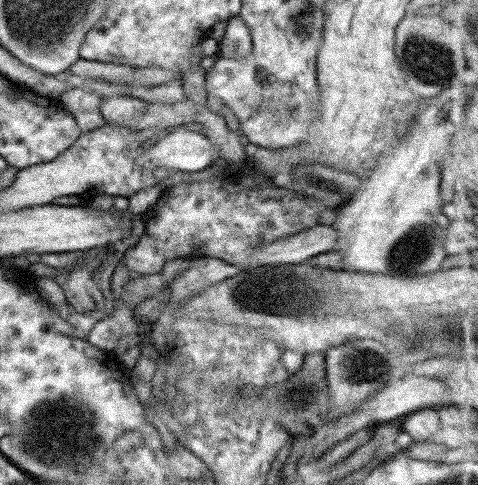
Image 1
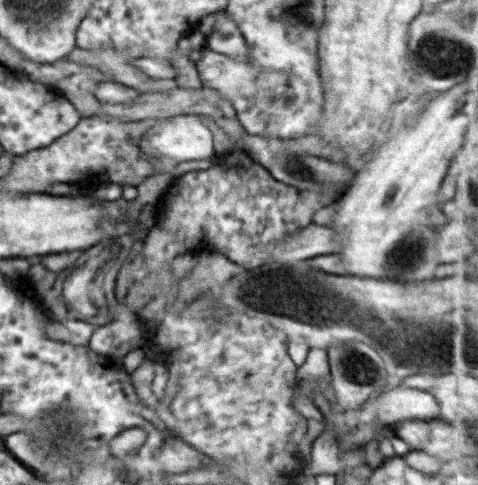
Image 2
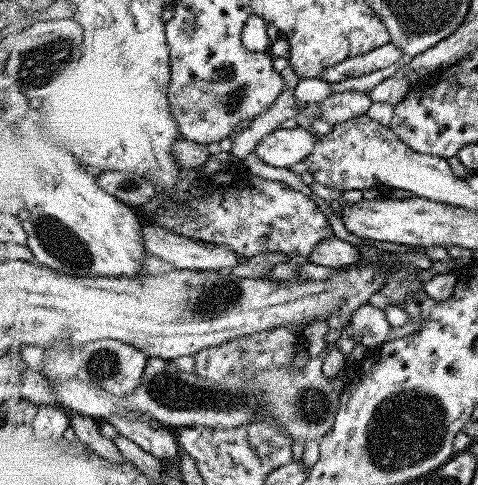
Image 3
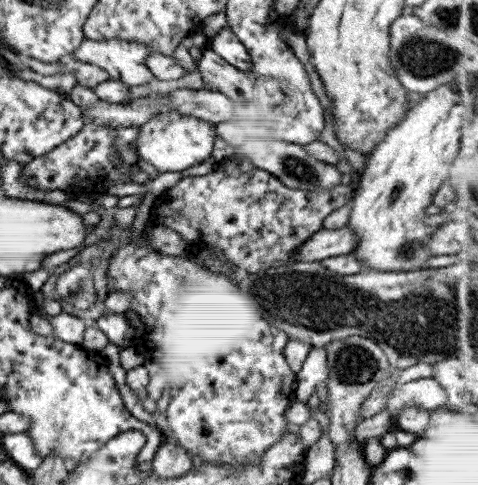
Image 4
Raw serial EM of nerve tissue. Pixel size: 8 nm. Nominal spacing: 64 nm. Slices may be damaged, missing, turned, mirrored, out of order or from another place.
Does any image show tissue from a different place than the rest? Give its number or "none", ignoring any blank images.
none

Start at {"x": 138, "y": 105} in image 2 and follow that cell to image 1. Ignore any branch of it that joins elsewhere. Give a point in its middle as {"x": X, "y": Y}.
{"x": 160, "y": 115}

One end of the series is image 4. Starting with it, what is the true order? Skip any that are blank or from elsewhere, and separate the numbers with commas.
4, 2, 1, 3

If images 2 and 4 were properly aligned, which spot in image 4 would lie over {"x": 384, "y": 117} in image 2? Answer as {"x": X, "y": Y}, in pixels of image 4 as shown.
{"x": 379, "y": 121}

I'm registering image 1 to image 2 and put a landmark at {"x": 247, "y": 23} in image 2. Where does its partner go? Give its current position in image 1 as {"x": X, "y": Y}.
{"x": 256, "y": 31}

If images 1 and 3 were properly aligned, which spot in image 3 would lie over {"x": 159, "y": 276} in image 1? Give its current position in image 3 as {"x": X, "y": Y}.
{"x": 316, "y": 267}

